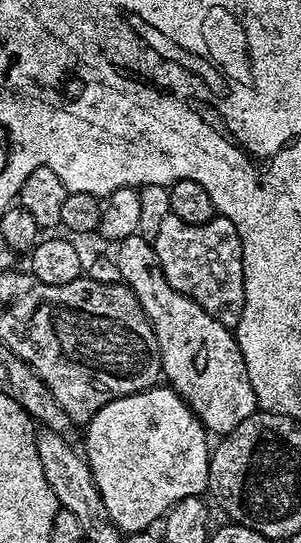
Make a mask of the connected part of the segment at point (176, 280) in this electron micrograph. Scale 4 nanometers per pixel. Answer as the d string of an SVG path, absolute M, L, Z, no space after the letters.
M169 214L162 221L154 247L162 274L166 274L166 282L174 290L198 302L222 326L233 330L238 326L244 309L244 259L238 230L234 230L230 218L217 214L210 222L191 224Z

